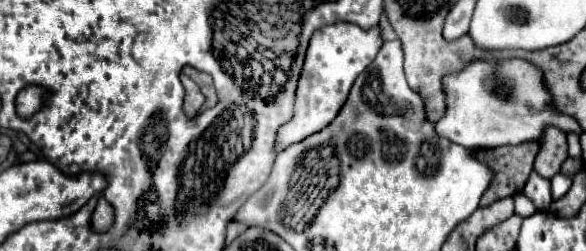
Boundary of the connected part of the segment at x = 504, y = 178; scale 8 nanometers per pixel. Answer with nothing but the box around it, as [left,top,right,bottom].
[481,142,539,206]

